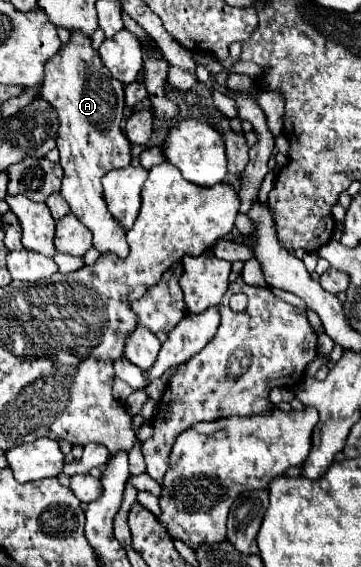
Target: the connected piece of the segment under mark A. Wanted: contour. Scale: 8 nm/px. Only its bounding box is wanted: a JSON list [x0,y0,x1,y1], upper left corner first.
[41,35,131,257]

